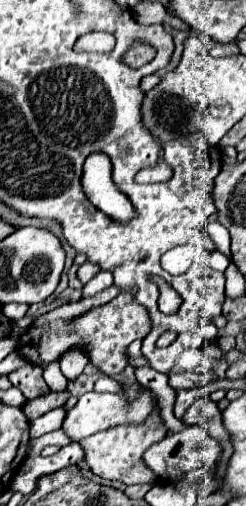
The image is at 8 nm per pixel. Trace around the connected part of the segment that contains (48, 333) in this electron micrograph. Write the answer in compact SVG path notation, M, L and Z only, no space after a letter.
M119 294L109 304L99 306L73 322L55 322L49 328L29 328L27 332L21 334L17 352L23 354L31 364L45 366L51 360L59 360L59 356L65 350L69 350L77 344L85 344L91 362L103 374L113 376L113 374L123 372L125 366L129 364L127 346L137 338L145 338L149 328L151 328L151 322L149 322L149 314L145 312L145 308L135 304L135 300L131 300L131 296Z

